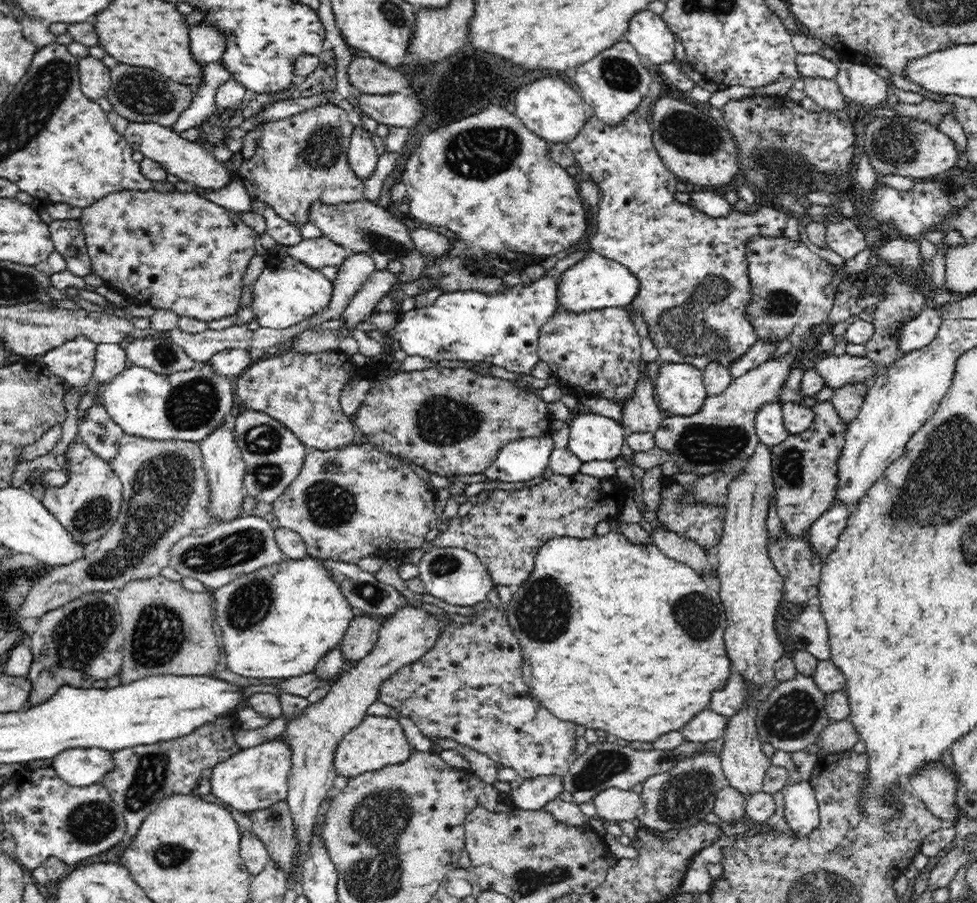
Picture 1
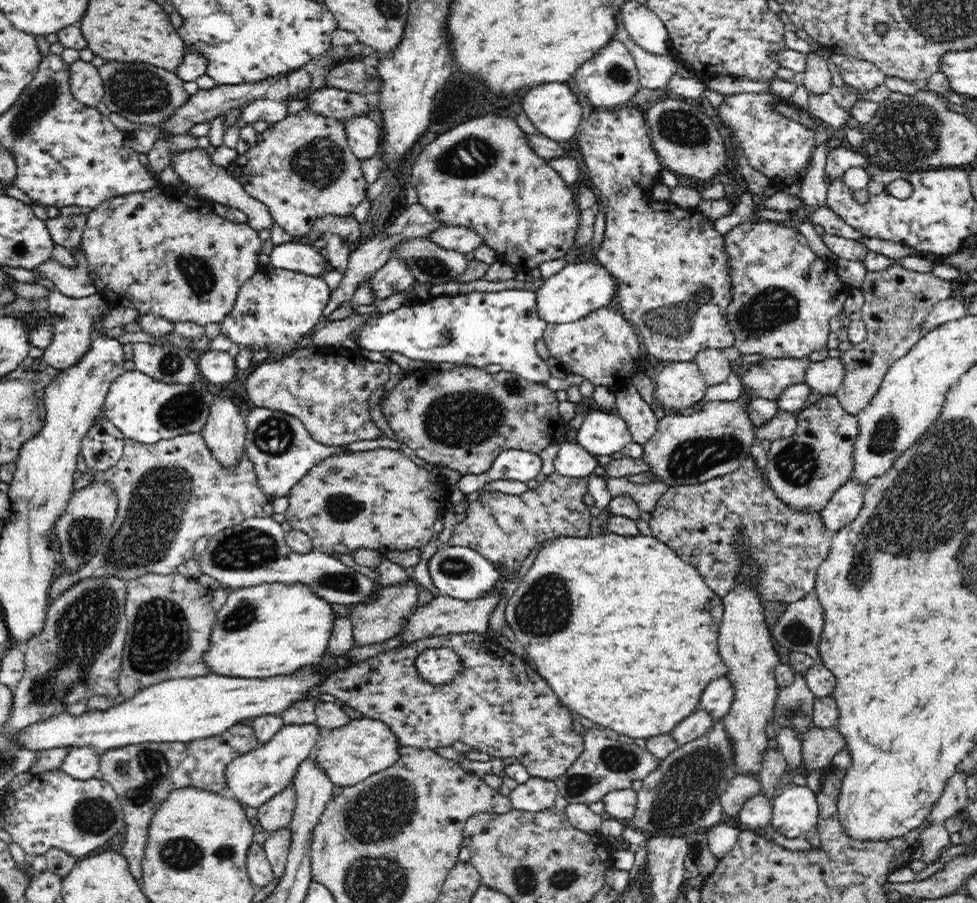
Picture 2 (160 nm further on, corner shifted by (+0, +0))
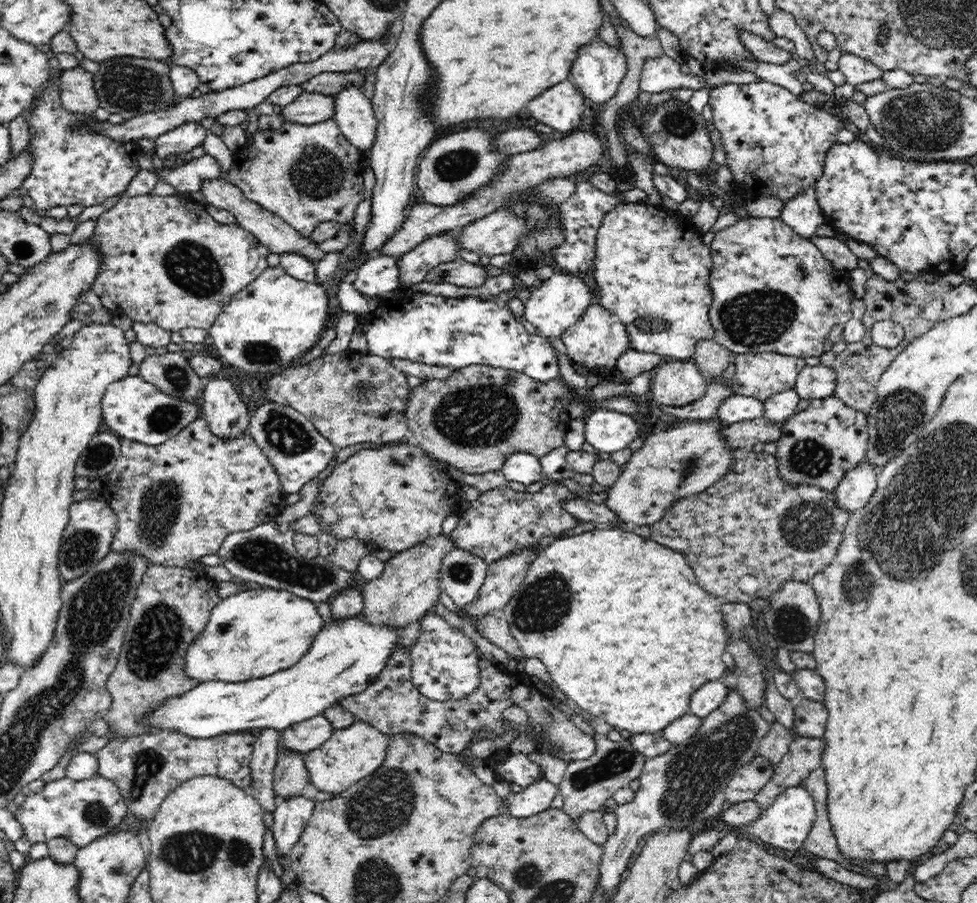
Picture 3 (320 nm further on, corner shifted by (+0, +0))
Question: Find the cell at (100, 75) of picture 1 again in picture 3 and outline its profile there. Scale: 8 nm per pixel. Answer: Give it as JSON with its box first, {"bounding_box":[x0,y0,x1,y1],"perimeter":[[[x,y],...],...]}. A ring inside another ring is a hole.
{"bounding_box":[59,66,99,115],"perimeter":[[[80,66],[62,70],[59,76],[59,95],[63,106],[76,114],[91,115],[99,107],[93,74]]]}

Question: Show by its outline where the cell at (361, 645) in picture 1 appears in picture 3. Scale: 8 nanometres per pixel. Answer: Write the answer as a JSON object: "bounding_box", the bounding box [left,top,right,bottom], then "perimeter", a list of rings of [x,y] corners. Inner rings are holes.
{"bounding_box":[361,534,457,628],"perimeter":[[[437,534],[424,542],[400,551],[385,562],[382,574],[367,581],[361,588],[364,597],[362,614],[366,622],[372,625],[392,625],[392,628],[404,628],[423,617],[440,596],[440,568],[448,552],[457,548],[452,537]]]}

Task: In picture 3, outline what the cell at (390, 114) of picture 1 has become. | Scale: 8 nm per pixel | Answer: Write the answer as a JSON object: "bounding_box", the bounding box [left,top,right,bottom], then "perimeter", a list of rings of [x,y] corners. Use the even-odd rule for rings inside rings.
{"bounding_box":[281,93,335,124],"perimeter":[[[302,93],[294,102],[281,107],[285,122],[316,124],[332,119],[335,113],[333,95]]]}

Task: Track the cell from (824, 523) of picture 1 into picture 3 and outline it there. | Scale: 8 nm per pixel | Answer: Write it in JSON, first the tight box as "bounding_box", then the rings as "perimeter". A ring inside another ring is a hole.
{"bounding_box":[833,459,880,514],"perimeter":[[[868,459],[848,470],[833,491],[836,495],[836,505],[850,514],[864,508],[877,488],[879,470],[880,468],[868,464]]]}

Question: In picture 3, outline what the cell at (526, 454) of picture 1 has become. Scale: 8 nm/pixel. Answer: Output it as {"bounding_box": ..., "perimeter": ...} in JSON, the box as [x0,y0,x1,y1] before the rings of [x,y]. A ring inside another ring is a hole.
{"bounding_box":[501,451,543,486],"perimeter":[[[516,451],[509,455],[501,470],[509,482],[518,482],[525,486],[543,479],[540,459],[536,455],[524,451]]]}

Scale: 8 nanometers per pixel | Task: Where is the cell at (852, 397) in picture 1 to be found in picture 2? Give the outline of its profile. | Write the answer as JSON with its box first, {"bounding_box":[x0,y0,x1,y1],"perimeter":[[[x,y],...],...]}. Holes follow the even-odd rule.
{"bounding_box":[834,266,954,417],"perimeter":[[[892,266],[878,272],[868,271],[860,289],[865,301],[859,312],[865,322],[867,338],[839,357],[846,372],[841,387],[834,394],[841,409],[854,417],[872,403],[884,376],[894,362],[909,354],[916,342],[924,337],[922,324],[928,312],[939,300],[954,294],[954,284],[933,273],[914,272],[904,267]]]}

